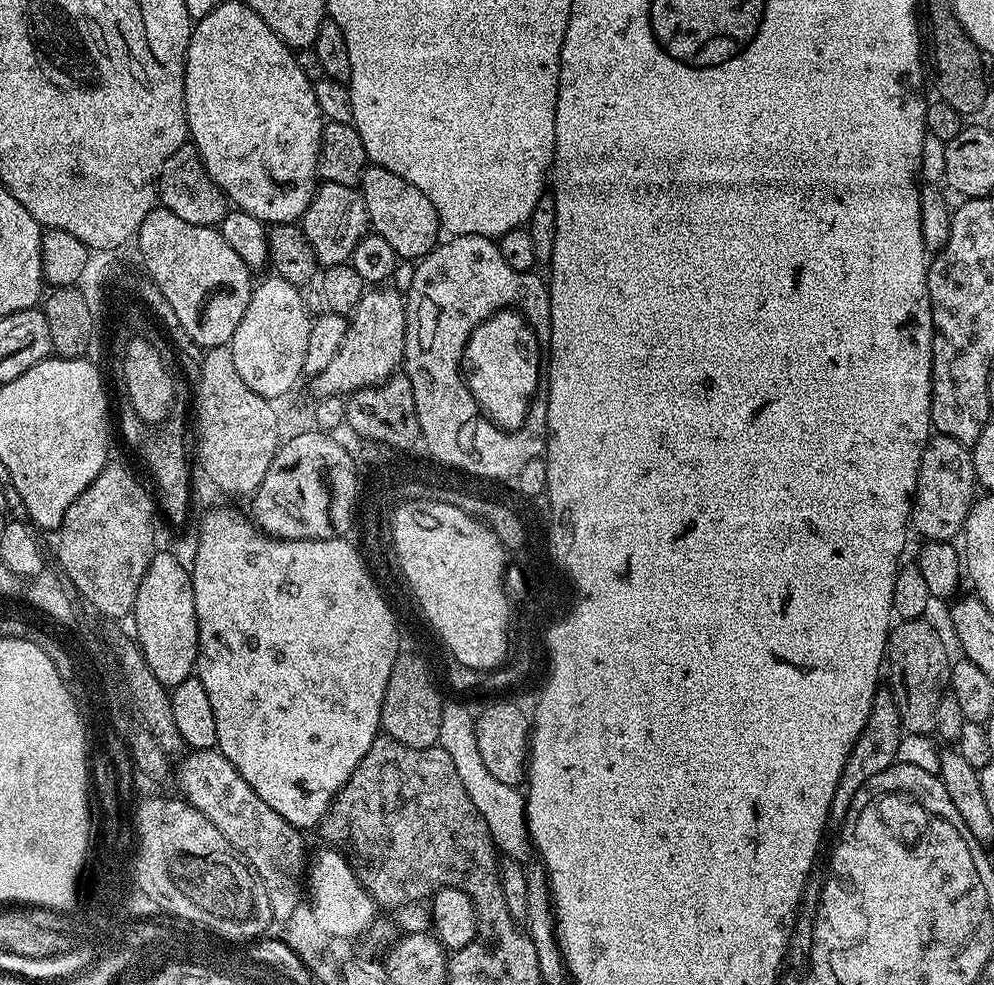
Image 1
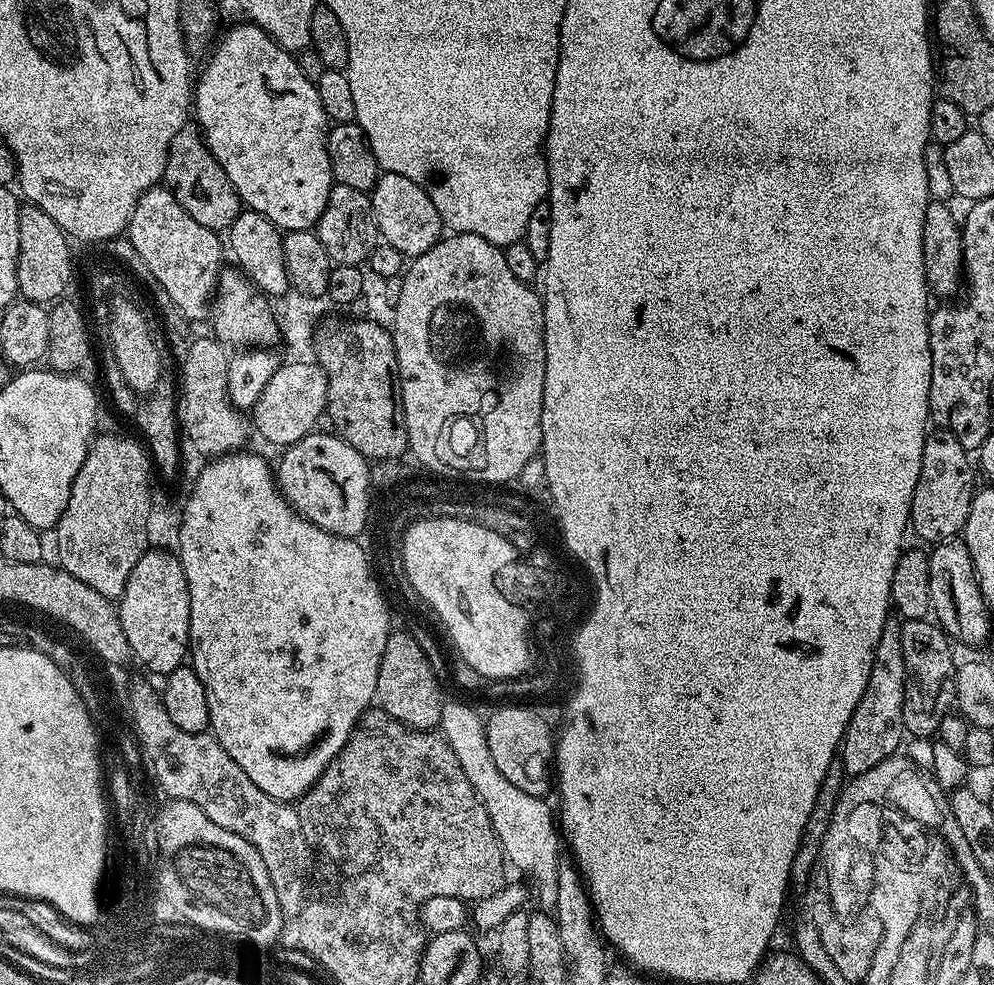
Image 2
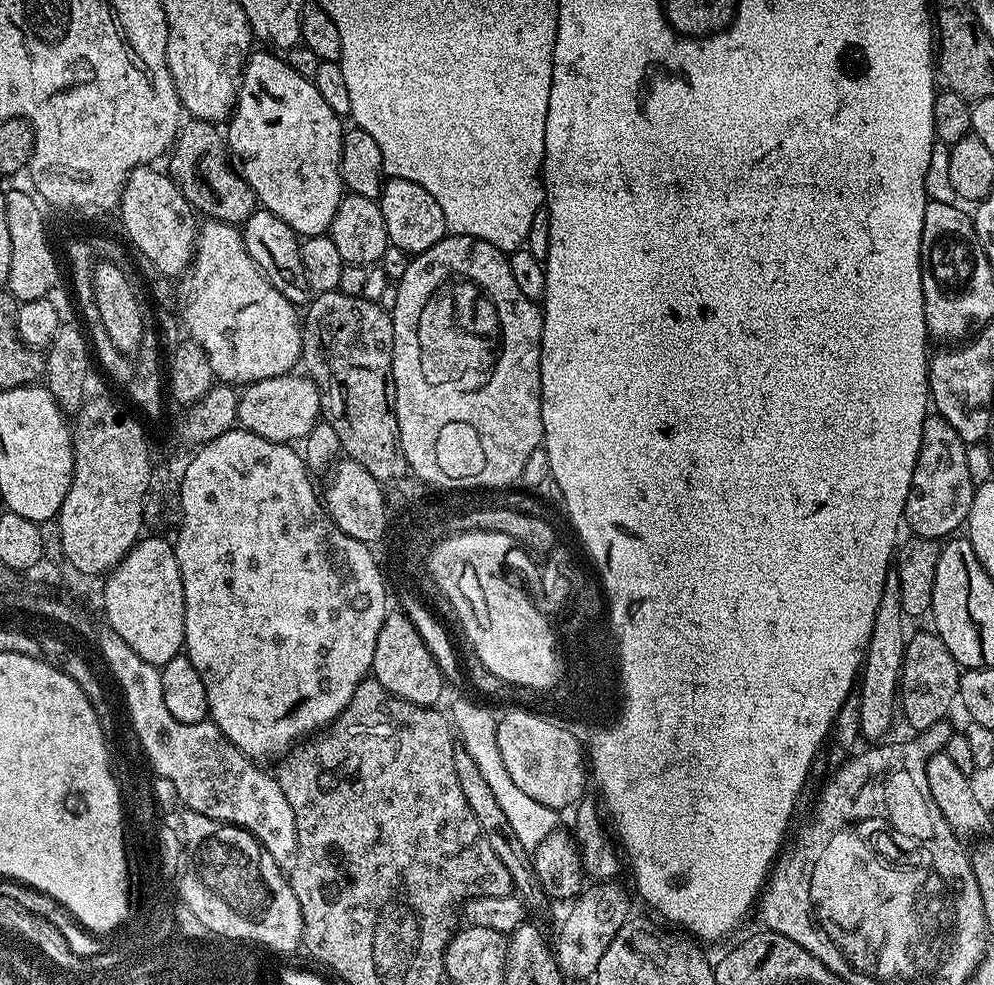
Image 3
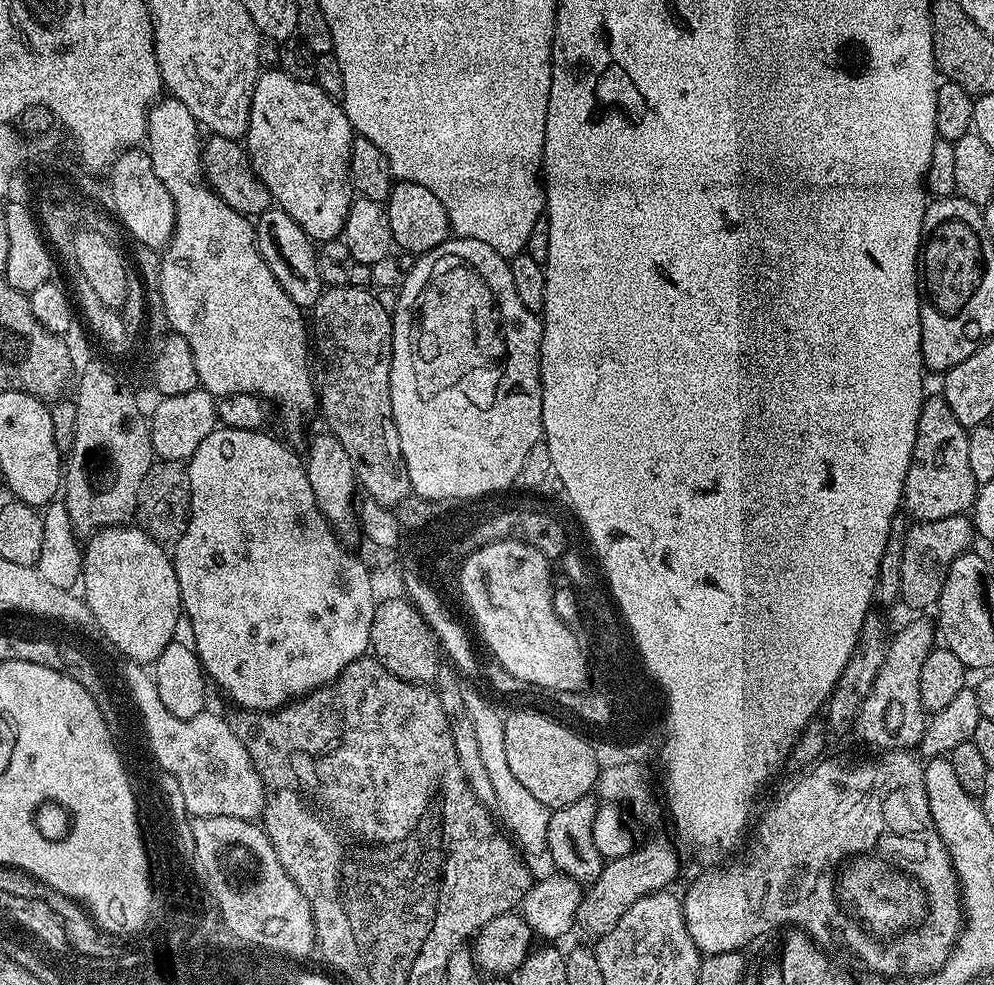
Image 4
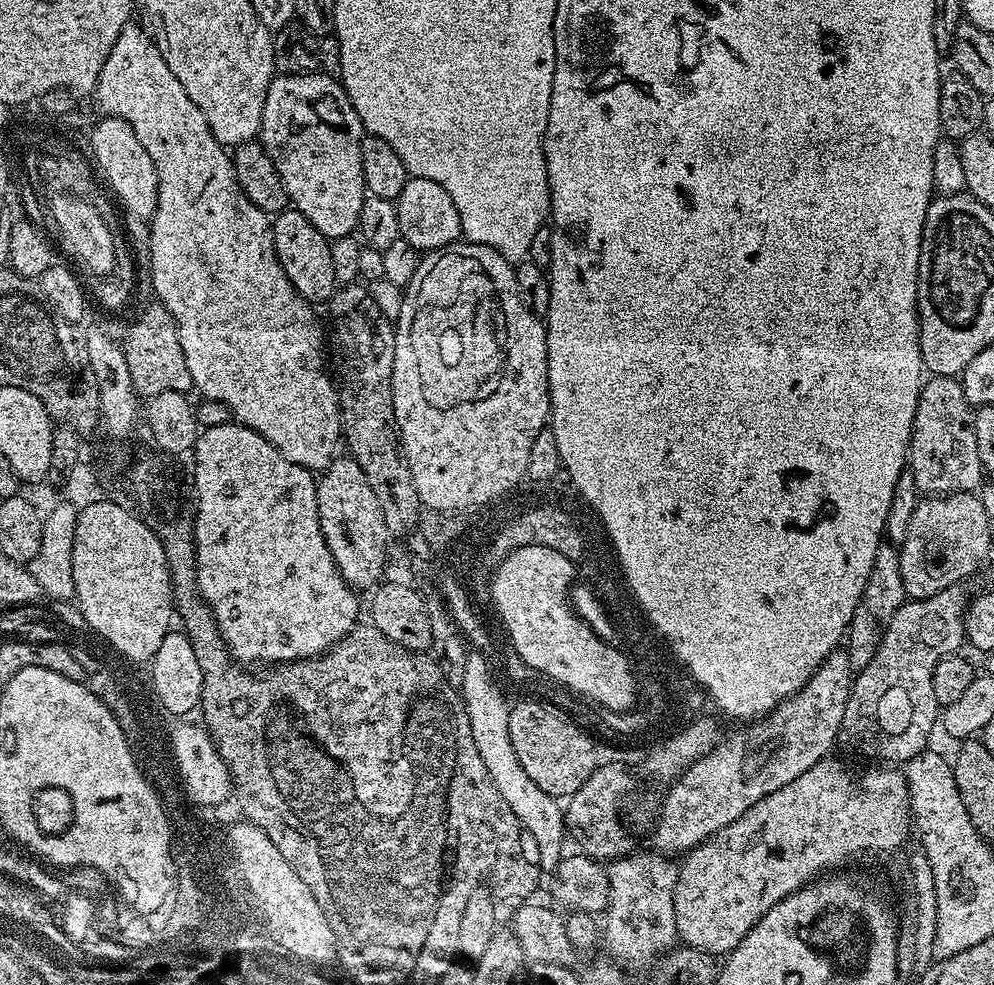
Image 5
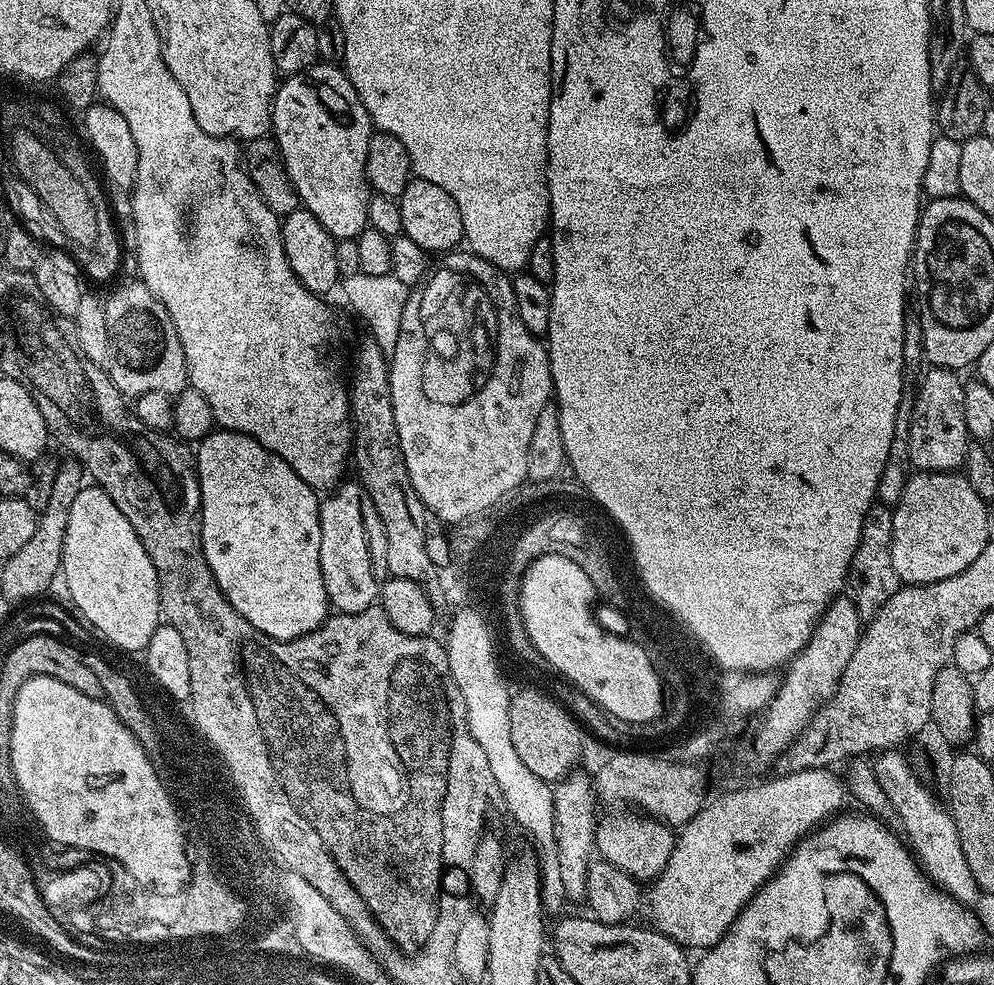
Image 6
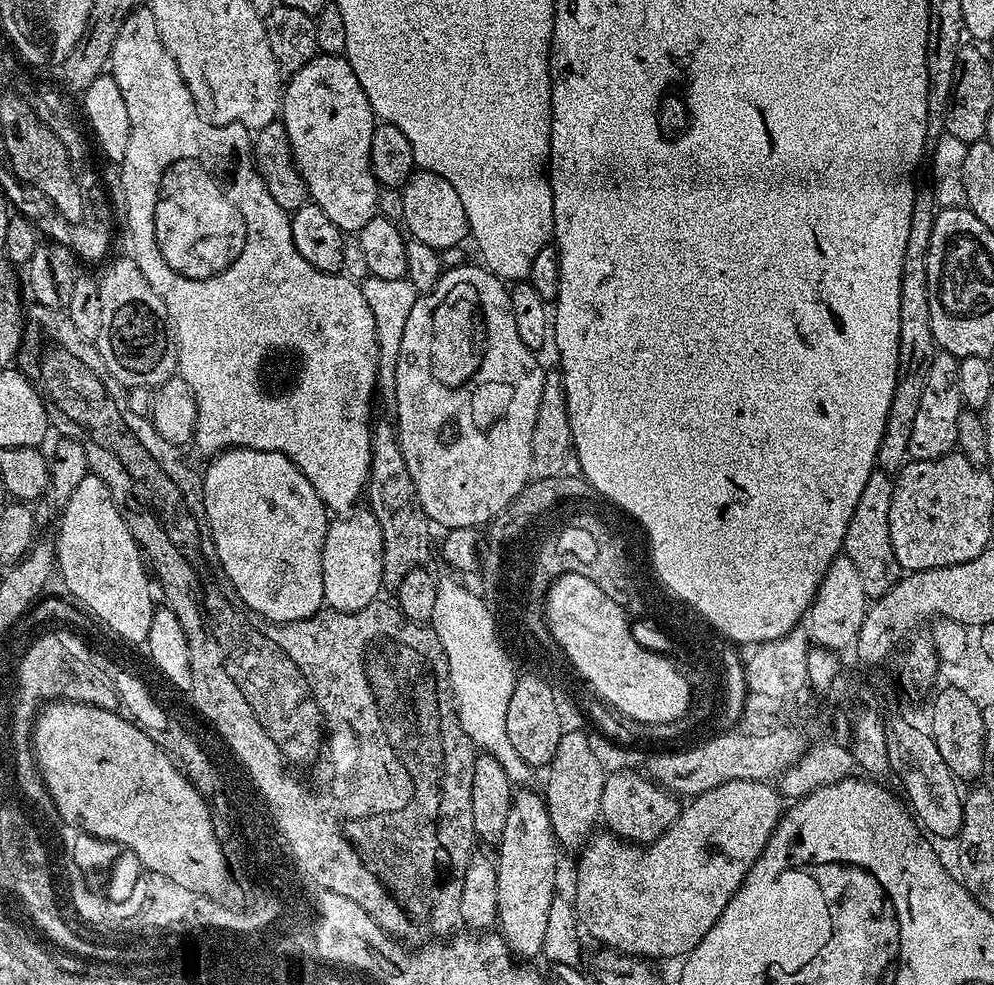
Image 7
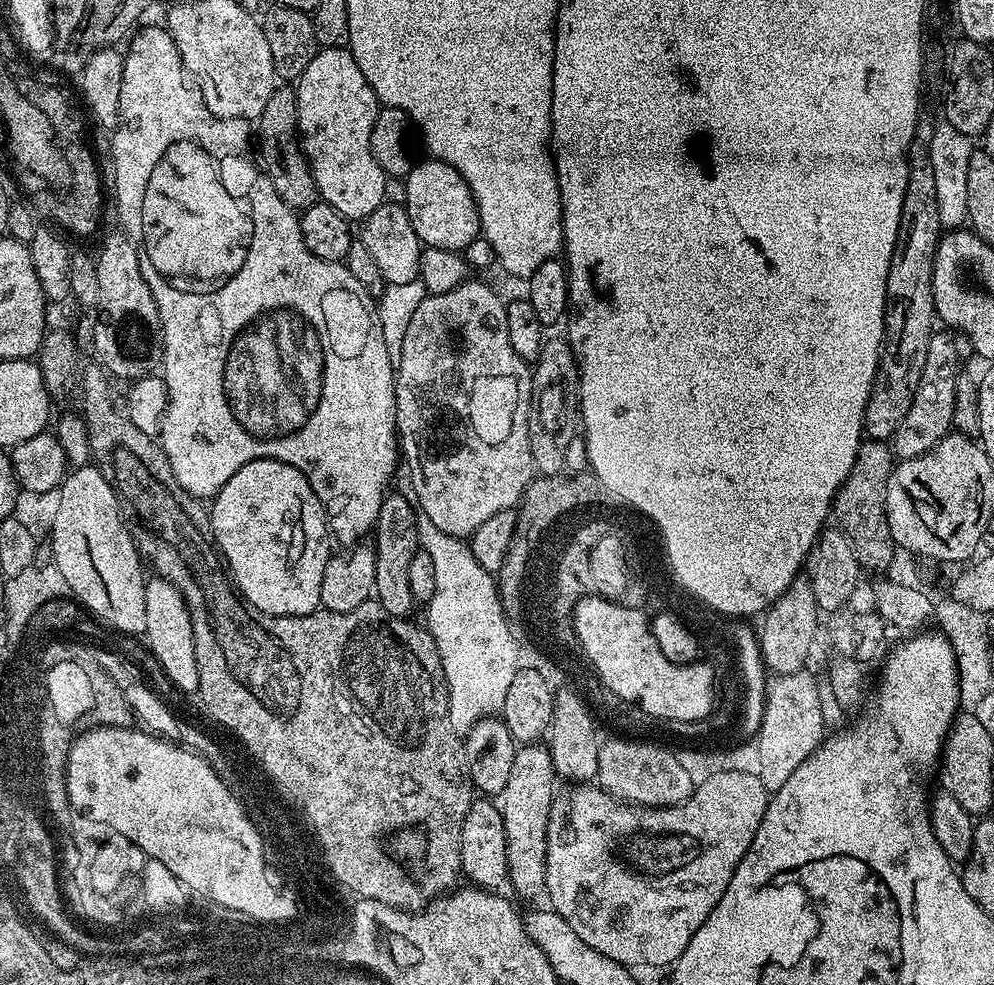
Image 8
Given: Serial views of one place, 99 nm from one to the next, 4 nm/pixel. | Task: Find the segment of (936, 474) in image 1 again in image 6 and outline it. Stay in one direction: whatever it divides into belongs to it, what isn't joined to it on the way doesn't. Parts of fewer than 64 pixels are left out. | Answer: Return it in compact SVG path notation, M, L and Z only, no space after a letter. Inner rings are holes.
M950 368L927 369L924 381L916 392L916 400L912 404L912 421L908 431L908 453L912 468L921 472L956 472L963 469L966 450L970 443L970 437L966 426L966 417L963 413L963 390L965 381L959 380L957 373Z

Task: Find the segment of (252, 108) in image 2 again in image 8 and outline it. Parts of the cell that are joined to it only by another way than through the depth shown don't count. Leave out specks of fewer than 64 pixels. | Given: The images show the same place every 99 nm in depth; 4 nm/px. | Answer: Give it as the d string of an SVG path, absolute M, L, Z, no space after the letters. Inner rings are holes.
M347 47L320 48L316 56L310 58L310 66L306 66L299 80L295 81L294 91L296 131L300 133L300 146L304 149L304 157L308 159L308 165L314 174L319 199L334 206L334 210L338 210L338 214L342 214L349 222L363 222L370 214L374 214L374 210L378 210L380 204L385 203L386 177L378 162L374 162L374 154L370 150L370 136L382 105L370 82L366 82L362 70L358 70L358 62L354 62Z

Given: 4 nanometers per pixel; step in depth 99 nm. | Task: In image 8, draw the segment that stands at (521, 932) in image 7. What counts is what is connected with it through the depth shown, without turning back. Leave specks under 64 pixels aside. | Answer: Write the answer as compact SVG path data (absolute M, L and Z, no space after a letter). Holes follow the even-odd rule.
M533 742L517 747L511 763L510 778L498 795L498 807L506 830L508 884L524 900L544 892L546 878L546 830L554 799L552 783L558 780L547 747Z

